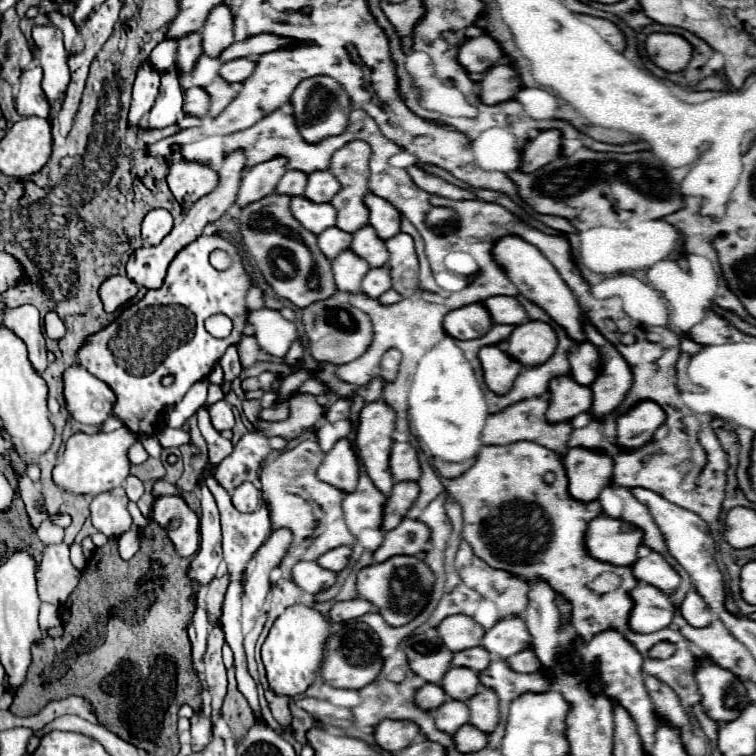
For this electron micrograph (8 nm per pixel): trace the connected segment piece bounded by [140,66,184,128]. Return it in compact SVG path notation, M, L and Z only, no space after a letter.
M176 66L168 68L162 74L162 84L160 84L160 94L150 110L148 116L148 124L146 120L142 122L140 128L162 128L162 126L170 126L178 120L178 116L182 114L182 74Z

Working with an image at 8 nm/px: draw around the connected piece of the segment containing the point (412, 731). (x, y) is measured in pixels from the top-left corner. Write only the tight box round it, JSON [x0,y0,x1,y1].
[374,720,420,752]

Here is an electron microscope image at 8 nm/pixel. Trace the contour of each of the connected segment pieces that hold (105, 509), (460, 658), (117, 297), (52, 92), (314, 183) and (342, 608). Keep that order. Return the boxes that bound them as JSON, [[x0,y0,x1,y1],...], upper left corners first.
[[90,486,132,538],[452,646,492,672],[100,276,138,312],[32,26,70,118],[304,170,340,202],[330,598,374,622]]

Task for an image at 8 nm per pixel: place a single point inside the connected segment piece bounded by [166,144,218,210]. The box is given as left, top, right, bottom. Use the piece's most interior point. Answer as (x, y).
(188, 181)

